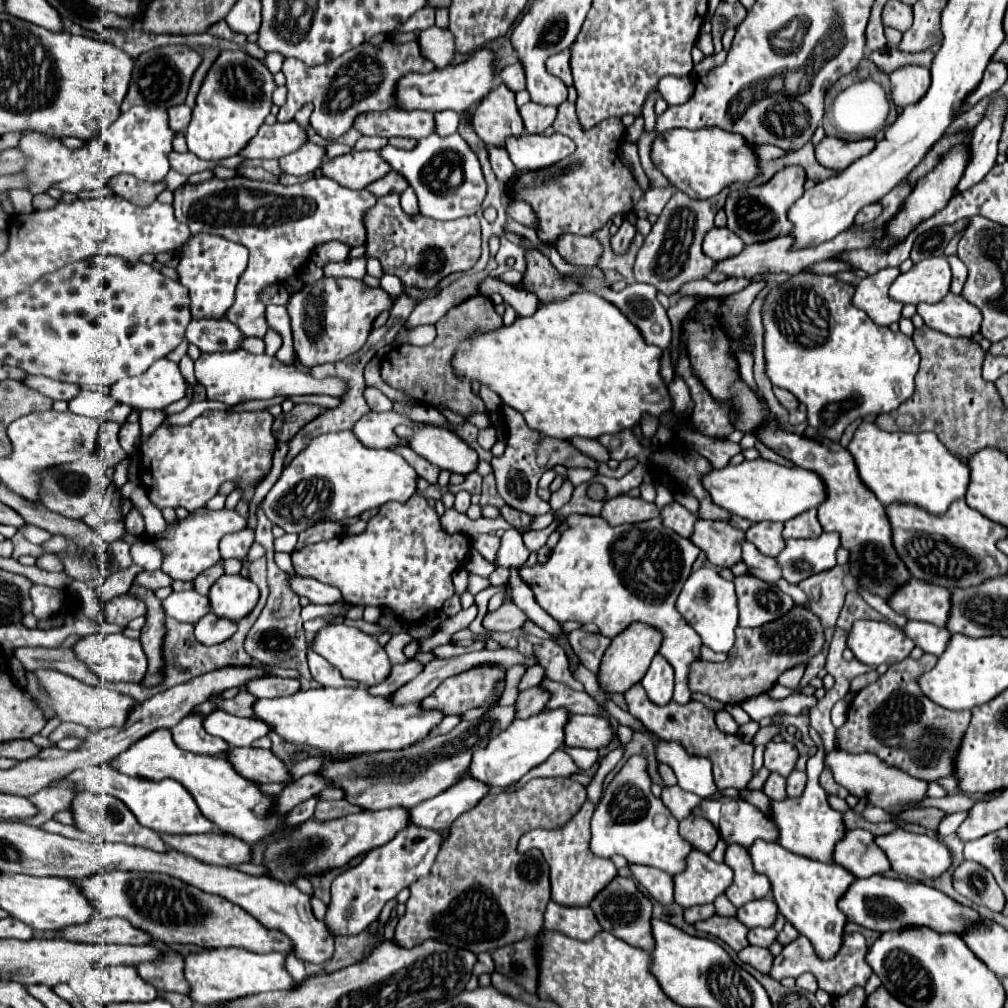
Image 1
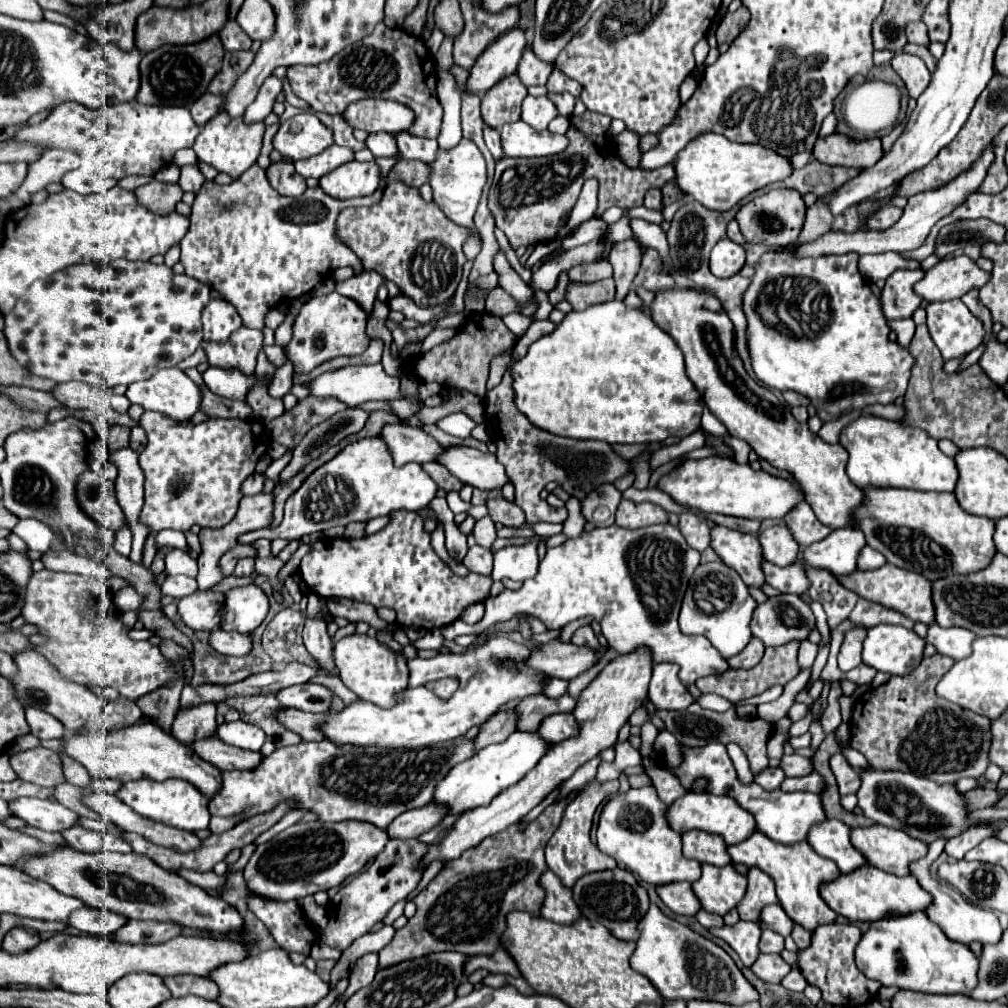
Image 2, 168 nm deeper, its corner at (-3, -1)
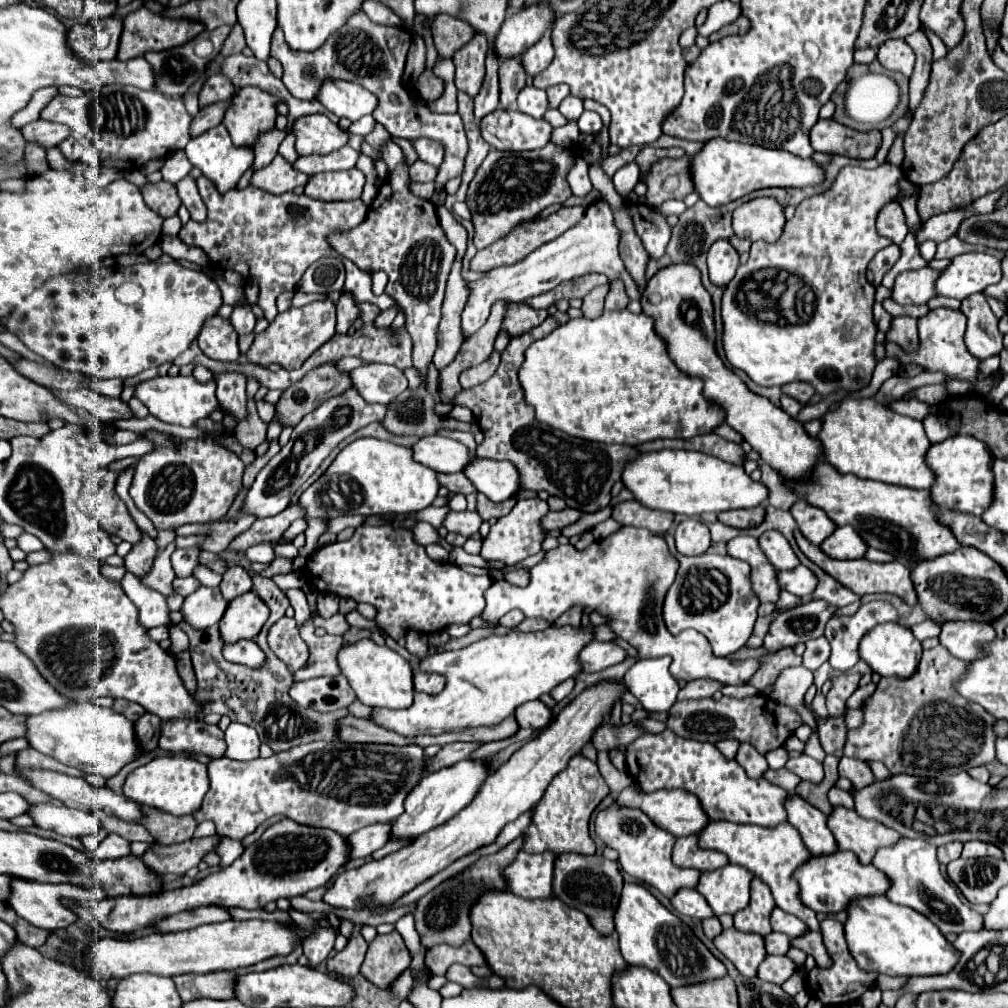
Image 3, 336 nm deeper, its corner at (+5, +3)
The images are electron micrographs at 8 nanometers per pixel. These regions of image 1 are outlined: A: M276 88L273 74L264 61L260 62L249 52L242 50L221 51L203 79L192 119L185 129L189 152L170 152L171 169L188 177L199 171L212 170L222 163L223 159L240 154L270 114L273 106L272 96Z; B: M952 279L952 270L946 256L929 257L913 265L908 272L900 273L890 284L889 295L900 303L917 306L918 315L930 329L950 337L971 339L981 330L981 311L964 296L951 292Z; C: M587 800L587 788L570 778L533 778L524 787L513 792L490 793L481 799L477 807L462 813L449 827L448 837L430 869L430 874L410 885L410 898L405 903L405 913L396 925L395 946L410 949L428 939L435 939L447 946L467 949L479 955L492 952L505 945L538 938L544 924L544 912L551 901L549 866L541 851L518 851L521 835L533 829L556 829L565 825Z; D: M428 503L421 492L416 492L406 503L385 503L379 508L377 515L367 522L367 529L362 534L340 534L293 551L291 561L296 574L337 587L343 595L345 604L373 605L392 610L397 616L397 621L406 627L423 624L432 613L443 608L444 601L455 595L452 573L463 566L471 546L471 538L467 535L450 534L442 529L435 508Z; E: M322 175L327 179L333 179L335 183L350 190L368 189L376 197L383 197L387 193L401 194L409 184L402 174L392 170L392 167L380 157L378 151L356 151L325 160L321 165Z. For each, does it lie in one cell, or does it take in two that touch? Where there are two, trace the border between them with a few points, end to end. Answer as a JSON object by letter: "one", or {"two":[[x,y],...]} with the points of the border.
{"A":{"two":[[189,152],[193,152],[202,159],[219,162]]},"B":{"two":[[950,292],[936,302],[923,301],[916,305]]},"C":"one","D":"one","E":{"two":[[391,170],[377,178],[364,187]]}}

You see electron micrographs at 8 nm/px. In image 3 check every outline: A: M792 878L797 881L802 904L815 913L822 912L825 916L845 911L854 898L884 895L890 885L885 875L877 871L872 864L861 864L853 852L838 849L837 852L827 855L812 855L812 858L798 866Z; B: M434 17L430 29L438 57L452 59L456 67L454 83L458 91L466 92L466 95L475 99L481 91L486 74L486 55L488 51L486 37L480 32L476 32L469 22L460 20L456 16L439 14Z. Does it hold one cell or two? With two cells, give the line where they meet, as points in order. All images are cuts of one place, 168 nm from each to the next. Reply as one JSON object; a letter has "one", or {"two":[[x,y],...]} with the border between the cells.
{"A":"one","B":{"two":[[476,32],[464,45],[452,59]]}}

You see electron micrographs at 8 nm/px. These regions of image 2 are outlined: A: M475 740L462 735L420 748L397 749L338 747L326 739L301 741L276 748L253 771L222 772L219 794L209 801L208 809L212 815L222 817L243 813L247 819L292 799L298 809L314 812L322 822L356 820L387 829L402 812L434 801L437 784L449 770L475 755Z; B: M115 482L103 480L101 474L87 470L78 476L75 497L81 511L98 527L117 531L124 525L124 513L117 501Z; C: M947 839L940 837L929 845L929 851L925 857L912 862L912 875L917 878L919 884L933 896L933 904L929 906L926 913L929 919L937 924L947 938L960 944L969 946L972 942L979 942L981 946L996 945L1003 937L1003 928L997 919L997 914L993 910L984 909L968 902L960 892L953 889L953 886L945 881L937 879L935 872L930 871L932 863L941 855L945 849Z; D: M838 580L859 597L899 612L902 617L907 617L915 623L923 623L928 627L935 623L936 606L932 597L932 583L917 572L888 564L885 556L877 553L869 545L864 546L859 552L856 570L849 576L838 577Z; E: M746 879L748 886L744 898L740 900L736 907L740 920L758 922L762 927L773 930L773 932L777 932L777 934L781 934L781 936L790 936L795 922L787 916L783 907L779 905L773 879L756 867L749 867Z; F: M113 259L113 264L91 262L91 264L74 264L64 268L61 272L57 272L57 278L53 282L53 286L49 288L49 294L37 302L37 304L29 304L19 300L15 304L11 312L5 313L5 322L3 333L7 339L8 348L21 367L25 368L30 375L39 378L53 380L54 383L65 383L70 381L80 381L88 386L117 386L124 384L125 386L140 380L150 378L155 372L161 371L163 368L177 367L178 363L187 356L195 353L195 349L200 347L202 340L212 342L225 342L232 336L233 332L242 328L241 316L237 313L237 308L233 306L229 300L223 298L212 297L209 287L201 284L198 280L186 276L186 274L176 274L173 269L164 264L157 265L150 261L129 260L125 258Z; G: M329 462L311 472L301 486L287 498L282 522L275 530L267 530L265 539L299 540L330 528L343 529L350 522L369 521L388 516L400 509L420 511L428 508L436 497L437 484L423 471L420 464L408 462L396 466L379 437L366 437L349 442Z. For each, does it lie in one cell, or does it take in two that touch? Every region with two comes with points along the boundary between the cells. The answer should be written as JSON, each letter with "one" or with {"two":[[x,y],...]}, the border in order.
{"A":"one","B":"one","C":"one","D":{"two":[[886,563],[876,568],[856,569]]},"E":{"two":[[777,903],[765,905],[760,910],[758,916],[760,922]]},"F":{"two":[[212,297],[201,309],[200,313],[203,338]]},"G":"one"}

